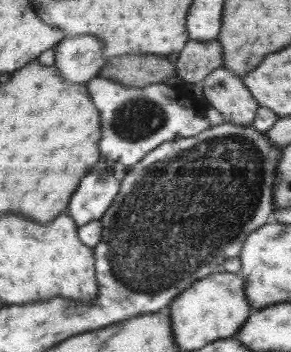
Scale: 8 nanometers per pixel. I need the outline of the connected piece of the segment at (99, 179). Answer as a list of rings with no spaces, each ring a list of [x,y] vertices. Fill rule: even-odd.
[[[91,171],[87,173],[77,191],[69,201],[67,213],[81,227],[93,220],[100,220],[113,203],[121,189],[121,182],[109,171]]]

